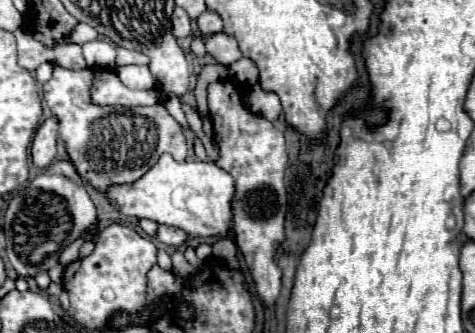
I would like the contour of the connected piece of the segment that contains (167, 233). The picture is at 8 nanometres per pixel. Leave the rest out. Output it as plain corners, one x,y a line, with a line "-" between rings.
158,226
158,230
156,230
156,234
154,234
154,238
158,240
158,242
162,242
162,244
168,244
168,246
174,246
174,248
178,248
178,246
182,246
184,242
186,242
186,232
184,230
180,230
180,228
172,228
172,226

